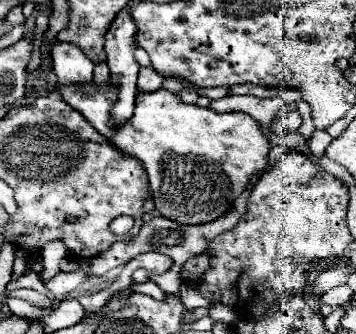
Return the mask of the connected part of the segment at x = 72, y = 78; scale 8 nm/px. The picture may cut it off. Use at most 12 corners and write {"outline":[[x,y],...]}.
{"outline":[[56,42],[58,86],[92,82],[94,64],[78,46]]}

